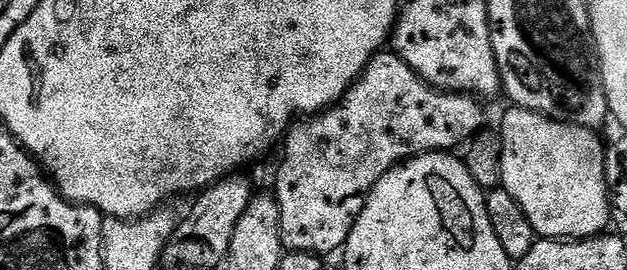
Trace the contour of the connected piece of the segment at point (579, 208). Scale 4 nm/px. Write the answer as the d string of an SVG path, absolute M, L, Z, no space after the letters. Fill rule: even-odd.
M511 106L502 119L501 186L524 209L535 236L590 239L611 226L610 194L604 173L607 144L597 130L562 123L535 111Z

